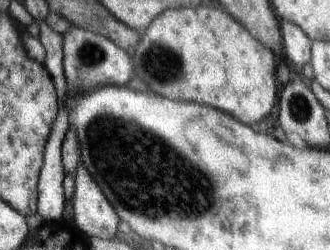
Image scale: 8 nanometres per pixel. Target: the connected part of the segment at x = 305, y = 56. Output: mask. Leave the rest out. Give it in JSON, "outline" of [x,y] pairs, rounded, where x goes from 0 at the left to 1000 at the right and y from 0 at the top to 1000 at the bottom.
{"outline":[[[848,80],[858,208],[888,260],[921,268],[942,248],[945,160],[891,92]]]}

